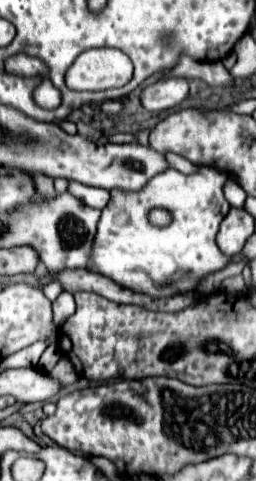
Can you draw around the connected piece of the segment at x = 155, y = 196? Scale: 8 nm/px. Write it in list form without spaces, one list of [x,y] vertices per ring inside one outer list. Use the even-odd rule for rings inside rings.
[[[174,168],[154,176],[142,190],[138,192],[126,192],[126,190],[110,190],[110,202],[102,210],[102,218],[98,222],[98,234],[94,240],[94,250],[92,250],[92,266],[100,274],[112,278],[116,284],[138,292],[146,294],[150,298],[168,298],[174,294],[190,292],[196,290],[198,284],[208,276],[214,274],[230,264],[232,258],[220,252],[216,246],[216,230],[218,230],[218,220],[224,216],[222,204],[224,198],[222,194],[212,194],[212,192],[222,192],[226,174],[220,174],[218,170],[212,168],[200,168],[198,174],[182,174]],[[150,208],[166,208],[174,216],[172,224],[166,228],[150,226],[148,222],[148,210]]]

